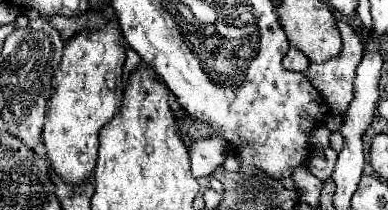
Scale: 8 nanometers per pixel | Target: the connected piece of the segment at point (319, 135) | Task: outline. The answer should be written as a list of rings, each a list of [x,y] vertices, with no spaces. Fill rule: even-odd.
[[[321,125],[321,127],[317,127],[317,129],[309,135],[309,141],[311,141],[311,145],[313,145],[315,149],[325,149],[325,147],[329,145],[329,137],[331,137],[331,131],[329,131],[325,125]]]

